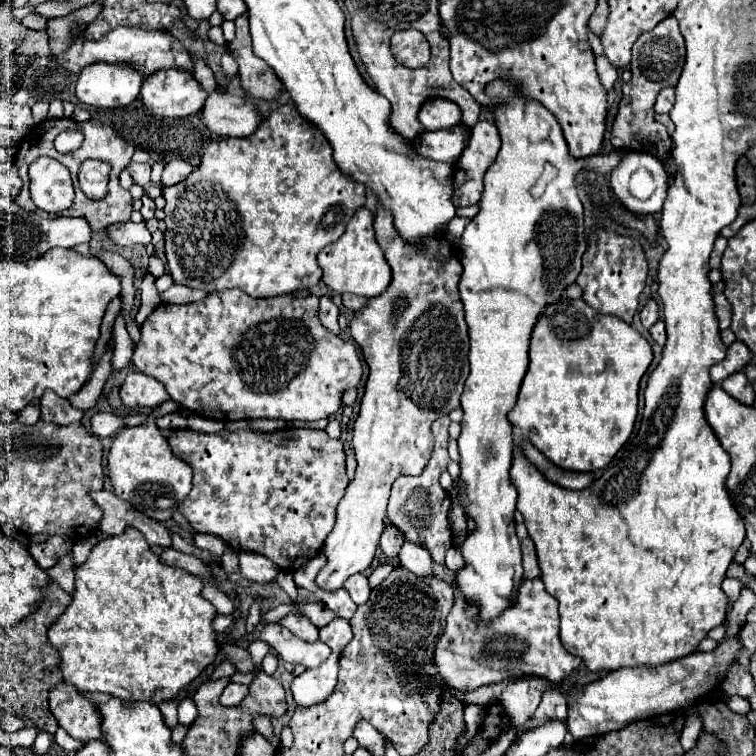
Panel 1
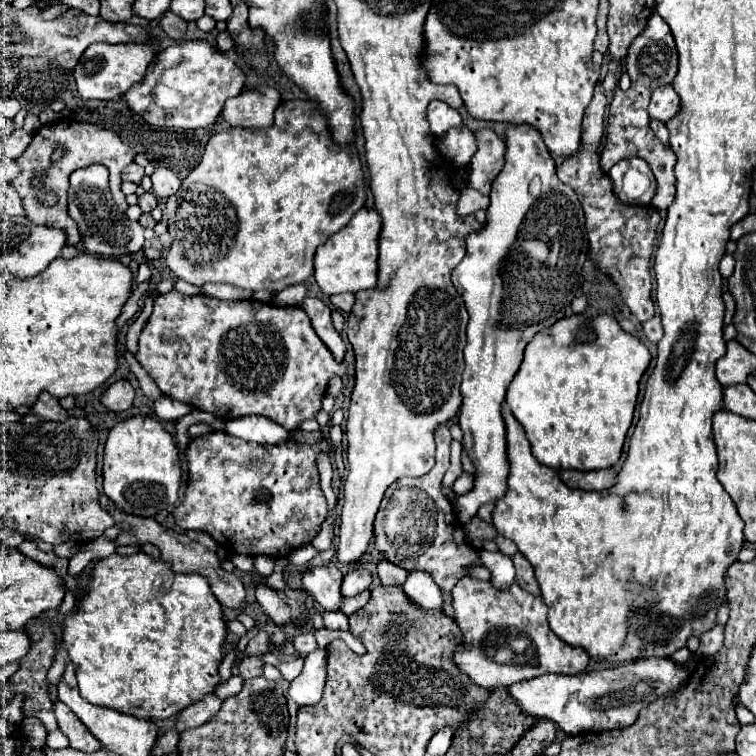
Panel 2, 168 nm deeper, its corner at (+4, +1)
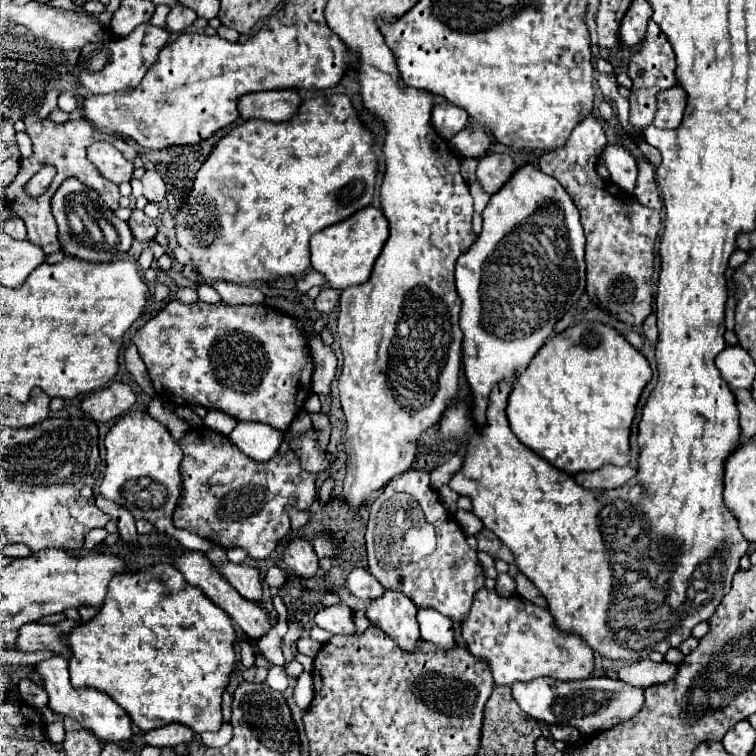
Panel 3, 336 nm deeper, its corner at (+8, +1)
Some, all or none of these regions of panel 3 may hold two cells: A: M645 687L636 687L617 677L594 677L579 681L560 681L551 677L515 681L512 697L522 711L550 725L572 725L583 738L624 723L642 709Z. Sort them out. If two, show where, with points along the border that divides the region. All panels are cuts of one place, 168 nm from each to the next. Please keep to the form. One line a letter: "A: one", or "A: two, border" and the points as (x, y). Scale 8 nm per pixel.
A: one

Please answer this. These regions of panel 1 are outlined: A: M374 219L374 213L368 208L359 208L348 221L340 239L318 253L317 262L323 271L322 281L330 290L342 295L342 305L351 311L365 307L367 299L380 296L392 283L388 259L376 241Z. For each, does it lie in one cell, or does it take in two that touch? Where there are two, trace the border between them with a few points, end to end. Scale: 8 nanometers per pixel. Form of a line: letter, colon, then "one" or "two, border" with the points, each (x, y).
A: two, border (340, 294), (344, 292), (356, 293), (366, 299)

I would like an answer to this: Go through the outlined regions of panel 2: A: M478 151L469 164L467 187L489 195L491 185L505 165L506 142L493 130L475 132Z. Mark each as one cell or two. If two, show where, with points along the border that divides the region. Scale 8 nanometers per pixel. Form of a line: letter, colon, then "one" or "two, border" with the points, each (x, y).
A: one

